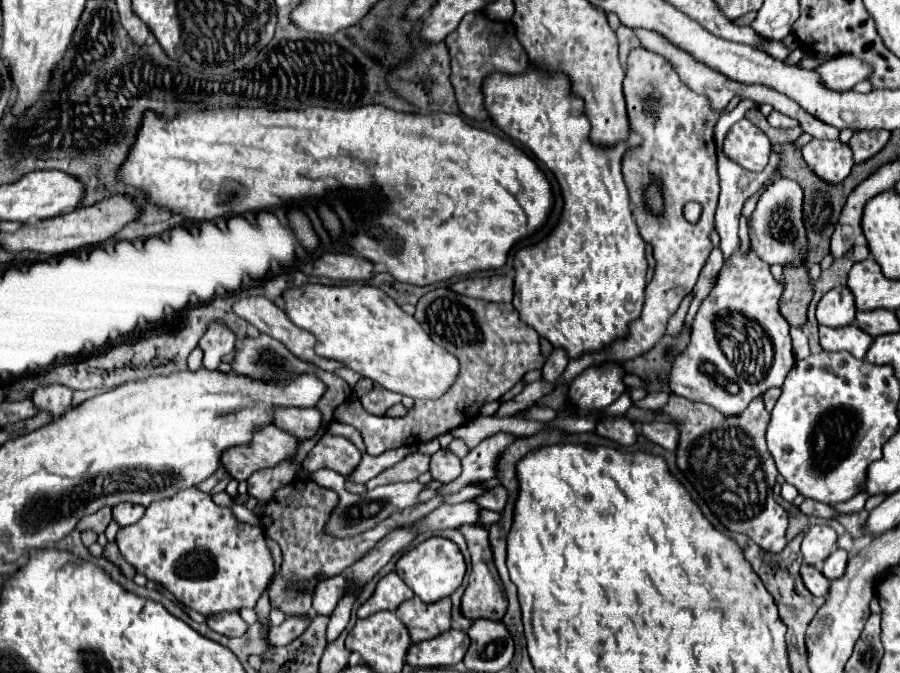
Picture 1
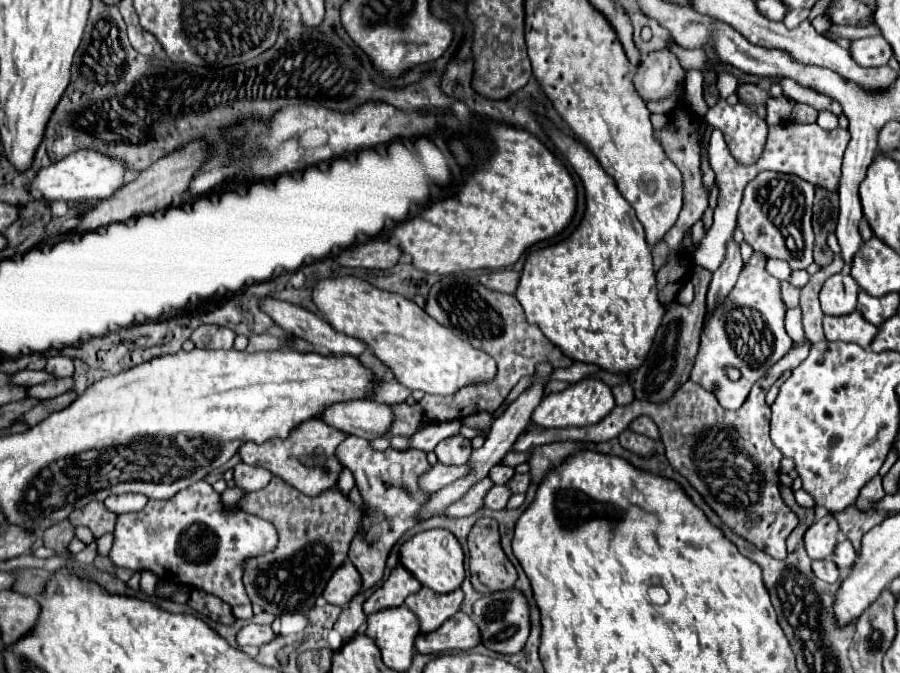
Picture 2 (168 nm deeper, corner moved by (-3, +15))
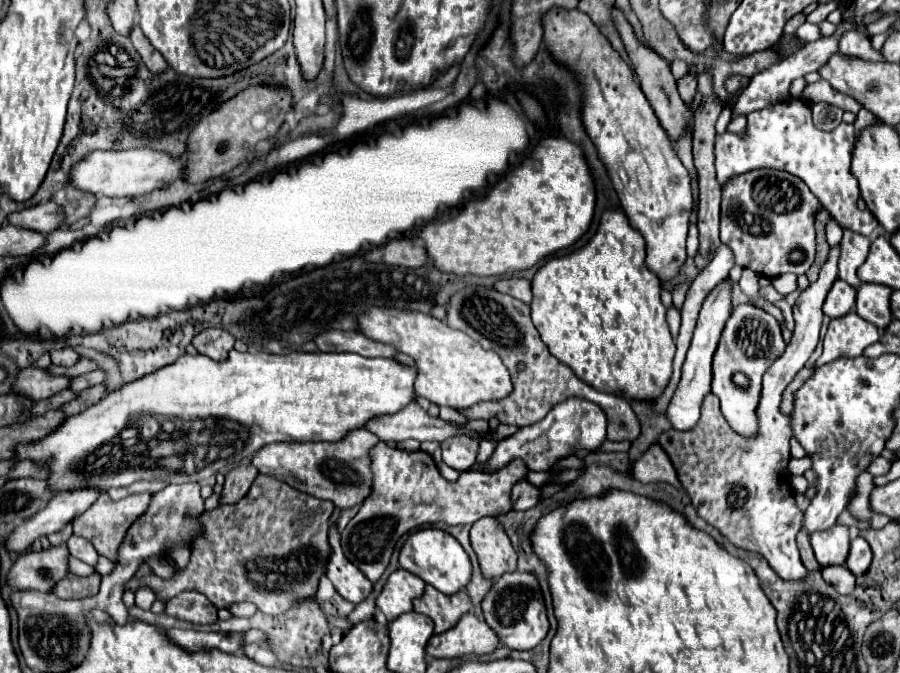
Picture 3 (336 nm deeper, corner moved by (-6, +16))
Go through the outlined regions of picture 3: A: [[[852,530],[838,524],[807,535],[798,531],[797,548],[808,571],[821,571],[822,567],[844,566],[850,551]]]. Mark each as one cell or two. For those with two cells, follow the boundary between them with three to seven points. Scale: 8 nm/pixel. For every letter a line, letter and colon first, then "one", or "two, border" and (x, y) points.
A: two, border (809, 535), (814, 557), (823, 566)

